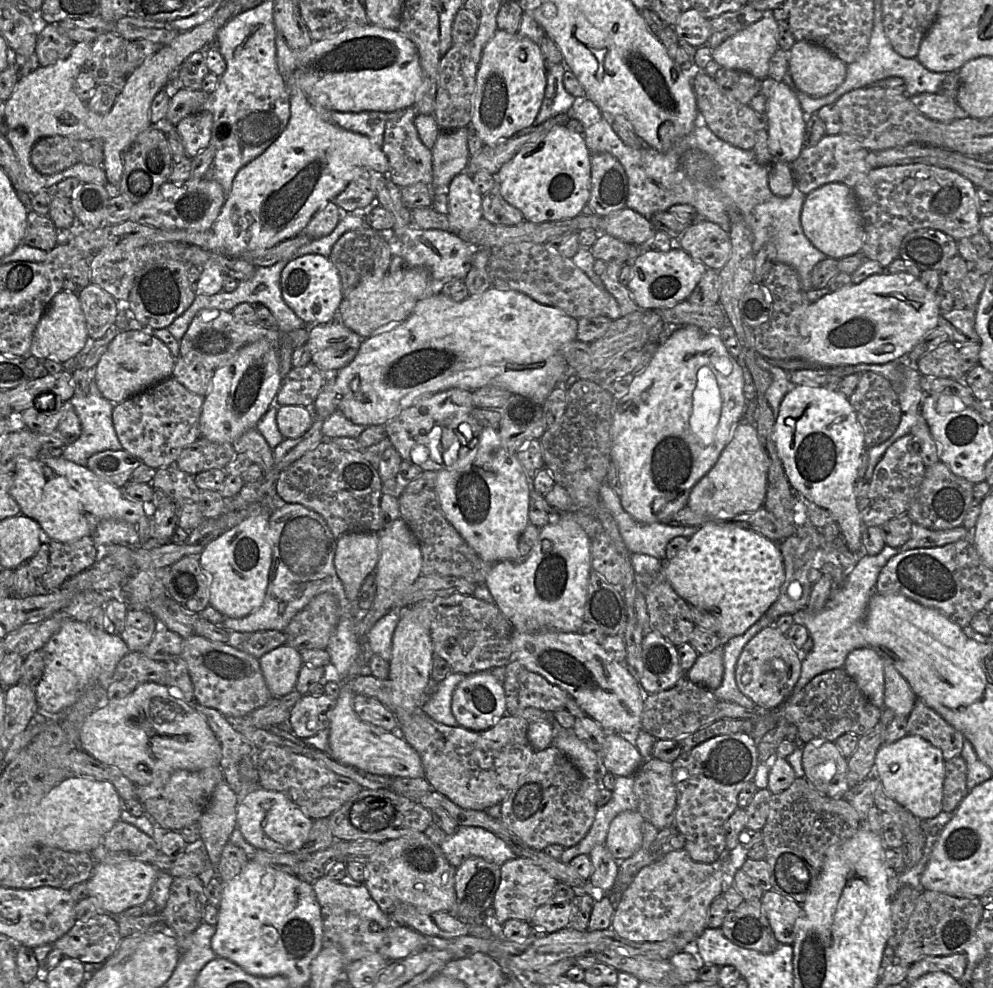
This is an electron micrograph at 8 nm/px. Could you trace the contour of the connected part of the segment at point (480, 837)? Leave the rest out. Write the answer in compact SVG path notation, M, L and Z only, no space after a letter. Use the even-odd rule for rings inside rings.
M461 826L452 835L447 835L441 849L447 861L459 867L469 857L481 857L501 866L517 855L497 835L477 826Z

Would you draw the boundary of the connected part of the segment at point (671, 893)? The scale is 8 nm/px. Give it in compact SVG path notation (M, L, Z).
M667 849L664 851L662 857L658 857L656 861L643 867L633 878L631 883L624 889L624 891L619 897L619 901L616 906L616 910L612 919L611 929L614 930L622 938L642 943L664 941L676 934L686 931L693 932L696 936L699 937L703 933L705 928L707 928L708 910L712 901L719 895L722 895L727 886L734 886L728 885L728 882L729 882L729 874L726 874L720 870L720 860L713 864L699 863L694 861L690 857L688 852L685 851L684 849L682 850Z

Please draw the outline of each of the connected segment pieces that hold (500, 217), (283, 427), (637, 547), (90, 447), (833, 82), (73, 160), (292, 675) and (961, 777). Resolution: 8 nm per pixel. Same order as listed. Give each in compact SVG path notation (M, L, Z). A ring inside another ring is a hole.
M499 181L482 198L482 217L493 224L516 225L524 221L519 209L501 195Z
M281 405L276 420L284 438L297 438L310 429L314 413L311 408L300 405Z
M606 481L600 487L600 500L613 515L624 543L631 554L646 554L666 562L667 544L677 536L690 538L700 527L640 523L623 509L619 495Z
M95 367L89 368L88 376L90 384L89 393L85 396L74 394L69 399L70 405L74 408L80 419L81 434L73 443L63 448L63 457L81 466L86 466L89 457L97 452L123 449L112 421L112 411L115 404L103 397L98 390L95 382Z
M796 41L788 53L795 86L813 98L832 93L846 77L846 64L816 43Z
M61 135L40 139L31 153L31 163L43 175L58 173L77 163L102 166L103 158L102 140L79 140Z
M283 645L259 659L268 689L274 698L281 698L295 689L303 660L296 649Z
M960 755L946 761L942 810L954 813L968 792L964 758Z

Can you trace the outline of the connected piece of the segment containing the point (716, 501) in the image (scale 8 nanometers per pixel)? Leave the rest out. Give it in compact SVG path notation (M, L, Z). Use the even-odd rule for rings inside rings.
M742 420L735 426L715 465L692 488L686 507L697 514L715 518L754 512L764 504L768 468L769 459L755 426Z

